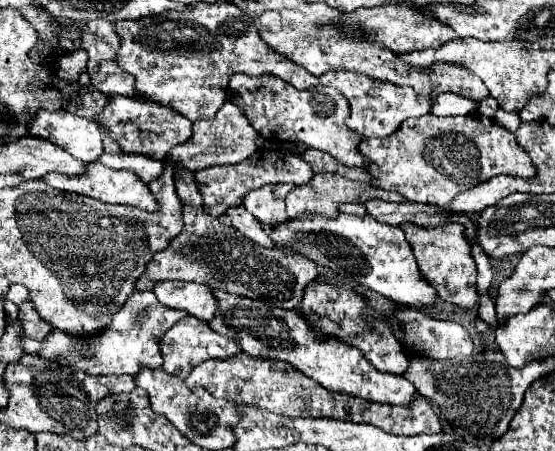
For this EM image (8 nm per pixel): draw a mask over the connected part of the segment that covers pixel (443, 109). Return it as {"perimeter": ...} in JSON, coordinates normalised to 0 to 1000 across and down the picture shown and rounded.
{"perimeter":[[[802,206],[802,211],[791,211],[780,224],[777,251],[787,255],[787,259],[798,259],[798,255],[841,255],[841,251],[856,251],[856,237],[859,237],[859,228],[852,220],[838,220],[838,215],[816,211],[816,206]]]}

